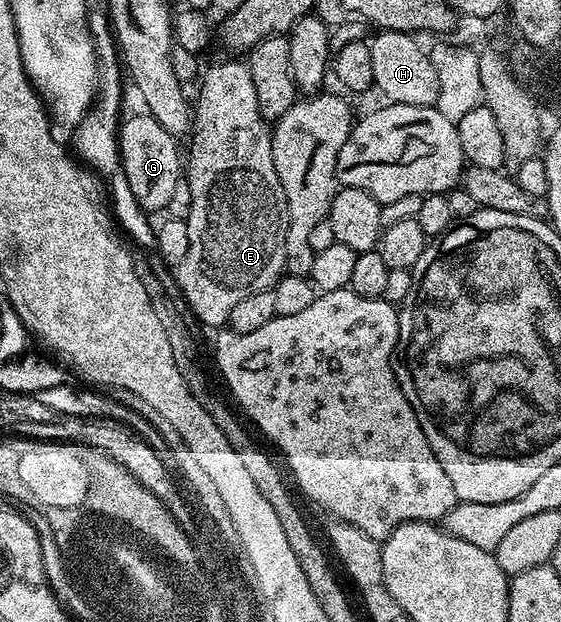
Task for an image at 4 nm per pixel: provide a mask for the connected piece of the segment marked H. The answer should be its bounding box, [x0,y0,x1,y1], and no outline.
[370,32,439,107]

